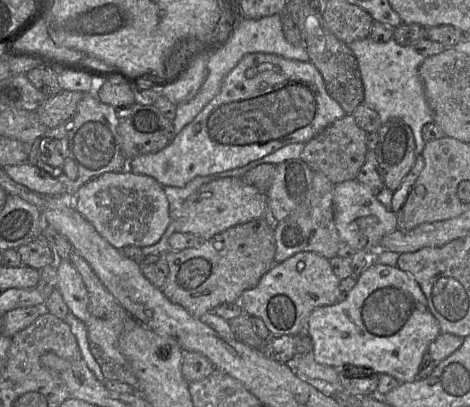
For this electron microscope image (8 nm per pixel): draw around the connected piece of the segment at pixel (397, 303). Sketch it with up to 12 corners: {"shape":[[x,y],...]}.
{"shape":[[370,264],[314,309],[316,362],[417,379],[441,333],[417,281]]}

